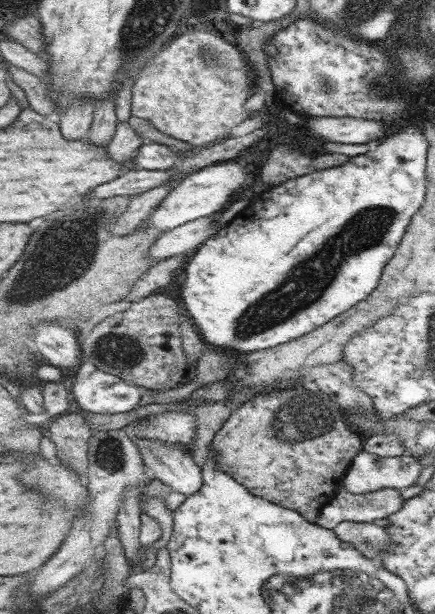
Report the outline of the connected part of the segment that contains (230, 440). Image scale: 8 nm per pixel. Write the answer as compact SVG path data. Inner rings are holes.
M297 385L287 391L265 390L255 395L251 400L239 406L238 409L223 423L223 427L215 433L210 442L209 449L217 454L216 465L218 469L223 470L229 477L234 478L245 489L250 490L257 497L268 499L275 505L285 506L287 509L296 510L301 517L306 518L309 522L315 523L320 511L328 504L333 496L336 495L338 489L344 484L344 475L352 466L353 457L356 457L365 449L366 436L359 433L357 429L353 429L352 425L346 420L346 411L333 401L332 396L327 396L324 392L306 391L300 385Z

